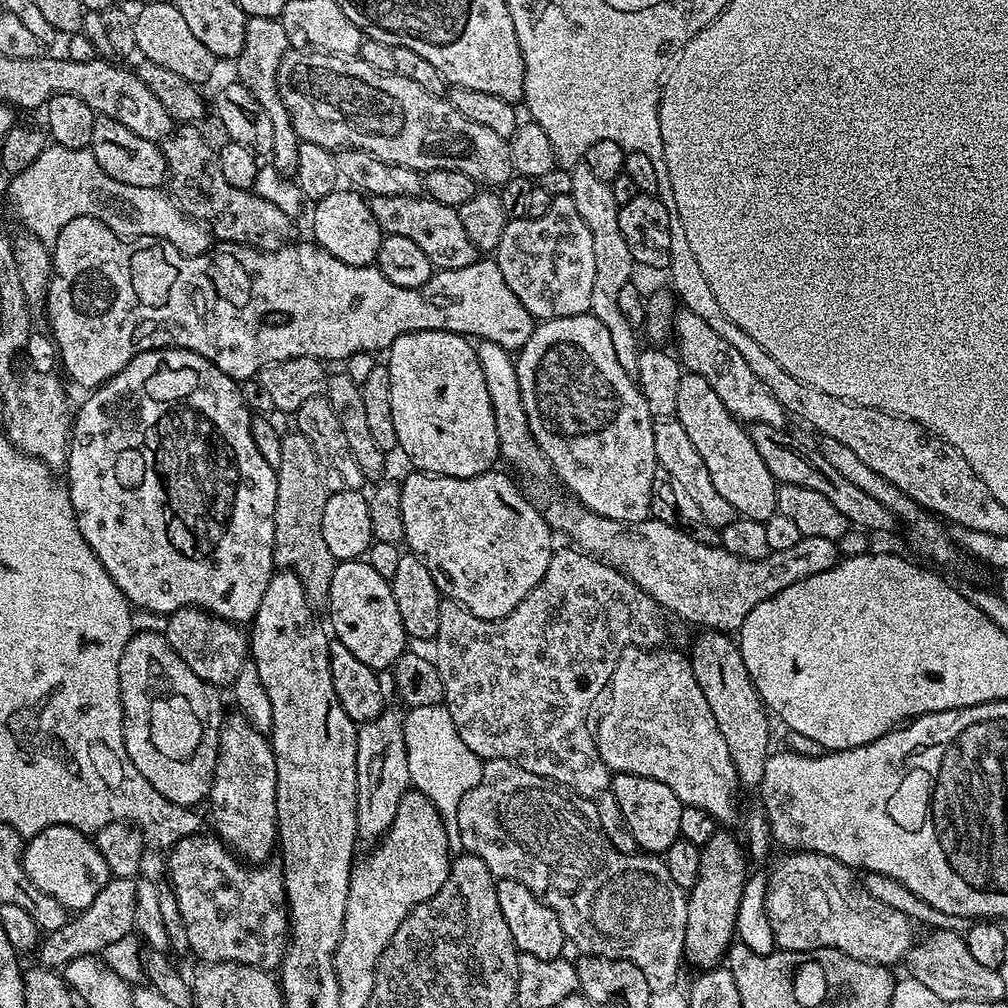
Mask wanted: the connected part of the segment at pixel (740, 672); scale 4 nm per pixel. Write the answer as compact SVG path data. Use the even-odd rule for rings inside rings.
M704 630L701 633L690 651L694 678L698 678L698 686L702 686L702 695L714 714L714 722L718 722L718 730L722 730L722 738L726 738L726 750L730 750L737 781L743 787L745 784L755 789L762 782L762 770L766 770L770 755L769 715L742 662L739 643L726 632Z

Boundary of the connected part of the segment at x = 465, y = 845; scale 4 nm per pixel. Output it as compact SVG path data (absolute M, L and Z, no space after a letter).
M485 760L482 778L478 778L476 784L465 788L463 794L460 795L458 830L460 831L460 848L465 853L482 858L482 862L486 862L486 866L492 871L493 876L501 880L522 882L522 886L529 888L543 904L550 906L550 910L554 910L554 914L558 914L558 922L562 922L564 939L574 942L574 946L578 946L581 953L634 962L634 966L638 966L638 970L642 970L646 982L650 982L650 990L653 993L677 987L676 979L680 976L680 964L682 965L684 960L684 939L686 938L688 897L685 889L680 888L678 882L674 882L674 878L670 878L670 870L666 870L663 859L659 855L645 854L640 850L622 854L616 850L610 844L610 838L606 838L606 834L602 834L602 826L598 823L598 810L589 797L571 792L568 788L542 778L538 774L530 774L530 770L522 770L522 766L518 766L514 762Z

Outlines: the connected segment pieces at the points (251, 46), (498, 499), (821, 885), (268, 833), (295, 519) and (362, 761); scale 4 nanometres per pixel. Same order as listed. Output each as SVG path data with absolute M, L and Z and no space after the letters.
M249 16L245 22L245 41L241 52L234 59L236 65L235 83L246 86L258 102L262 102L262 110L270 114L270 126L274 126L274 146L270 153L270 163L283 174L295 173L298 166L298 152L301 143L300 135L294 130L292 120L284 104L280 101L280 92L276 89L276 75L282 58L289 51L286 38L286 26L278 18L258 18Z
M412 470L409 471L409 476L402 480L400 484L400 493L402 494L402 526L404 527L404 544L407 551L411 555L417 556L426 566L426 570L430 570L430 578L434 578L438 590L449 601L459 604L461 609L474 613L478 618L486 618L487 620L502 618L506 614L510 614L510 610L514 610L514 606L518 606L518 602L522 602L522 598L526 598L526 594L530 594L530 590L534 590L534 586L538 586L539 580L546 574L546 568L550 564L554 551L554 543L552 544L554 533L544 520L543 511L537 505L535 508L516 489L515 482L506 473L496 471L489 470L470 478L454 478L453 476L436 476L432 472Z
M793 851L785 860L780 860L772 868L772 873L767 873L766 887L764 890L764 910L768 913L770 920L770 930L774 930L774 938L776 939L777 949L785 952L813 952L819 948L836 948L840 952L850 954L850 958L858 958L865 960L871 964L883 964L885 966L893 966L905 959L908 953L914 947L912 941L912 928L914 928L914 921L900 910L894 910L891 906L886 906L885 903L878 901L873 895L868 894L861 884L861 877L857 875L853 869L848 868L842 862L838 862L834 858L830 858L821 852L798 852Z
M233 714L220 725L220 745L216 767L212 769L212 786L206 804L212 807L212 820L219 836L241 861L259 866L273 855L276 835L276 783L278 770L274 762L271 739L246 717Z
M293 430L281 436L280 441L282 462L275 468L278 490L274 502L276 549L272 559L281 569L298 577L311 604L324 606L330 594L330 578L334 578L338 563L326 546L326 538L322 538L322 510L326 510L330 493L324 485L324 471L320 468L318 454L314 454L314 446L310 446L306 434Z
M386 710L378 718L359 725L356 745L356 839L361 845L372 846L388 832L412 783L404 741L404 716Z

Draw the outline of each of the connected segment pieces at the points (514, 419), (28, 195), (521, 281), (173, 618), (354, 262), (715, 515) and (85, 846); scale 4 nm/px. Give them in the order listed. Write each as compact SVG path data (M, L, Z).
M482 340L476 344L478 362L482 362L482 375L486 378L486 390L490 390L490 402L494 406L494 426L498 430L498 446L503 463L513 464L520 472L528 476L549 475L548 459L536 444L522 406L522 394L518 386L516 361L509 349L498 346L498 342Z
M49 143L42 154L38 154L34 166L26 166L26 170L15 173L11 180L8 196L24 223L21 225L45 242L55 242L66 222L79 216L93 216L111 224L119 236L156 236L173 244L183 256L205 255L212 244L207 225L185 215L167 191L126 186L110 178L110 174L98 166L91 147L67 148Z
M553 195L550 210L546 210L542 218L509 220L506 230L502 230L494 259L502 270L507 286L517 295L533 319L543 322L558 317L585 315L591 311L590 295L595 273L594 238L590 238L590 230L586 222L582 222L582 214L578 214L578 206L574 206L571 195Z
M179 608L167 617L168 625L162 628L162 634L170 642L172 649L208 684L230 686L238 678L242 666L250 656L250 636L239 624L224 620L203 608Z
M337 186L332 193L326 194L322 199L315 201L312 212L311 239L320 245L322 250L334 254L338 262L346 262L346 266L372 266L375 265L378 246L385 238L378 226L378 218L374 218L372 205L361 193L347 187Z
M660 418L655 421L654 454L659 471L672 481L683 499L685 496L700 511L700 516L704 519L701 521L707 527L719 530L736 519L738 513L734 510L734 506L730 506L730 502L726 502L726 498L718 494L714 482L710 482L710 473L706 471L706 466L698 455L698 449L694 447L694 442L690 442L686 430L682 430L682 426L675 418Z
M49 824L25 843L24 872L28 875L28 883L58 898L69 910L90 906L110 879L106 862L95 843L85 833L65 824Z

